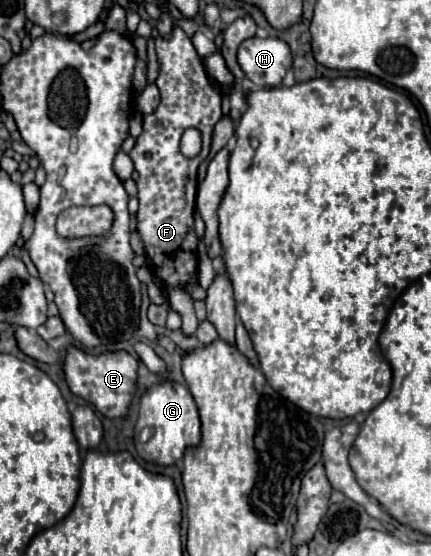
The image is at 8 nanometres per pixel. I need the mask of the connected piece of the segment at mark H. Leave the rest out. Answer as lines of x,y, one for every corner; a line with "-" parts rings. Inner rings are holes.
251,37
241,43
237,61
257,87
277,87
291,69
293,57
289,45
277,37

